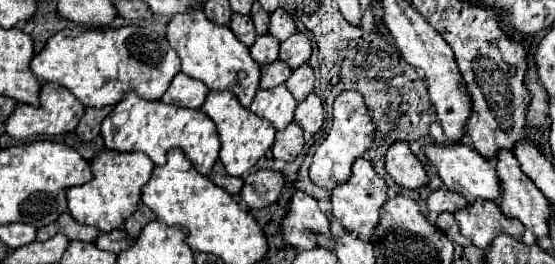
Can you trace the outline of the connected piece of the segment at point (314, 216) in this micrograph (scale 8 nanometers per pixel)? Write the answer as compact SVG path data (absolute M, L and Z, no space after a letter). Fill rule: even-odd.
M294 190L288 210L280 220L282 240L294 248L314 248L316 238L312 232L330 236L328 218L320 212L318 202L302 190Z

